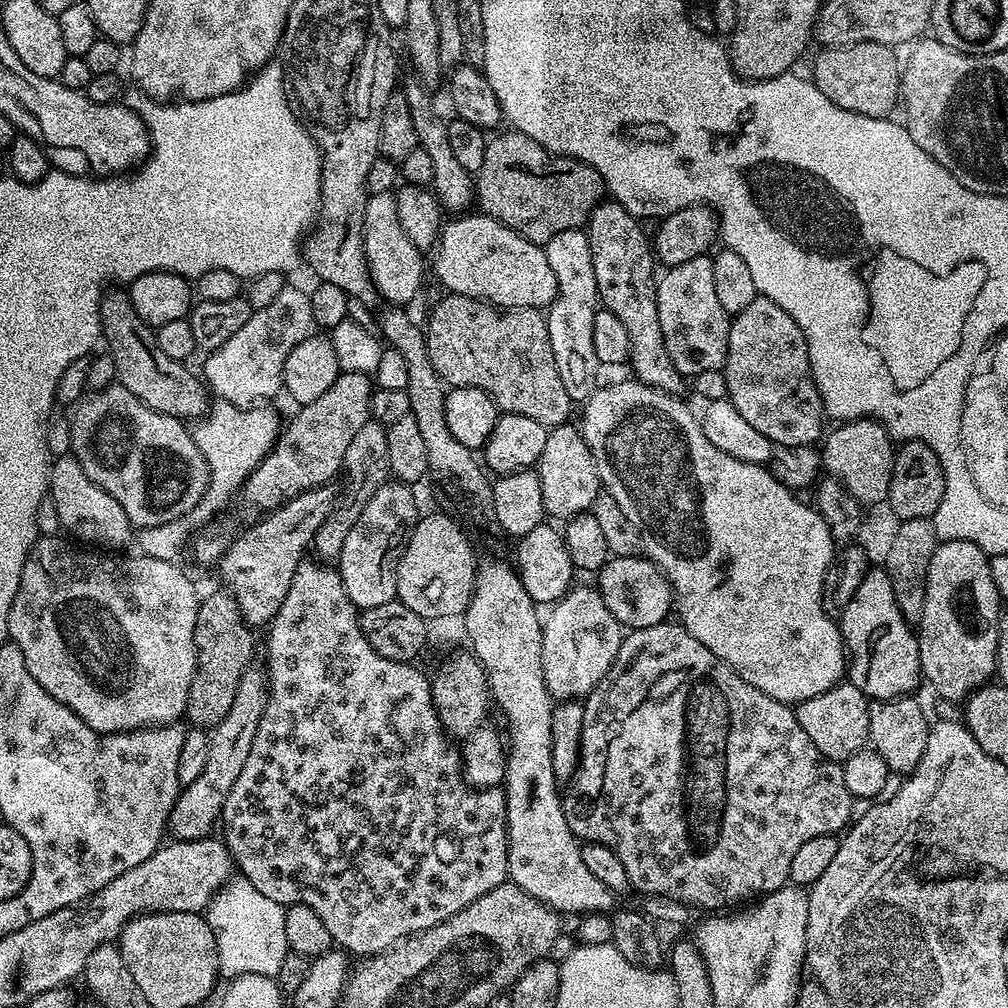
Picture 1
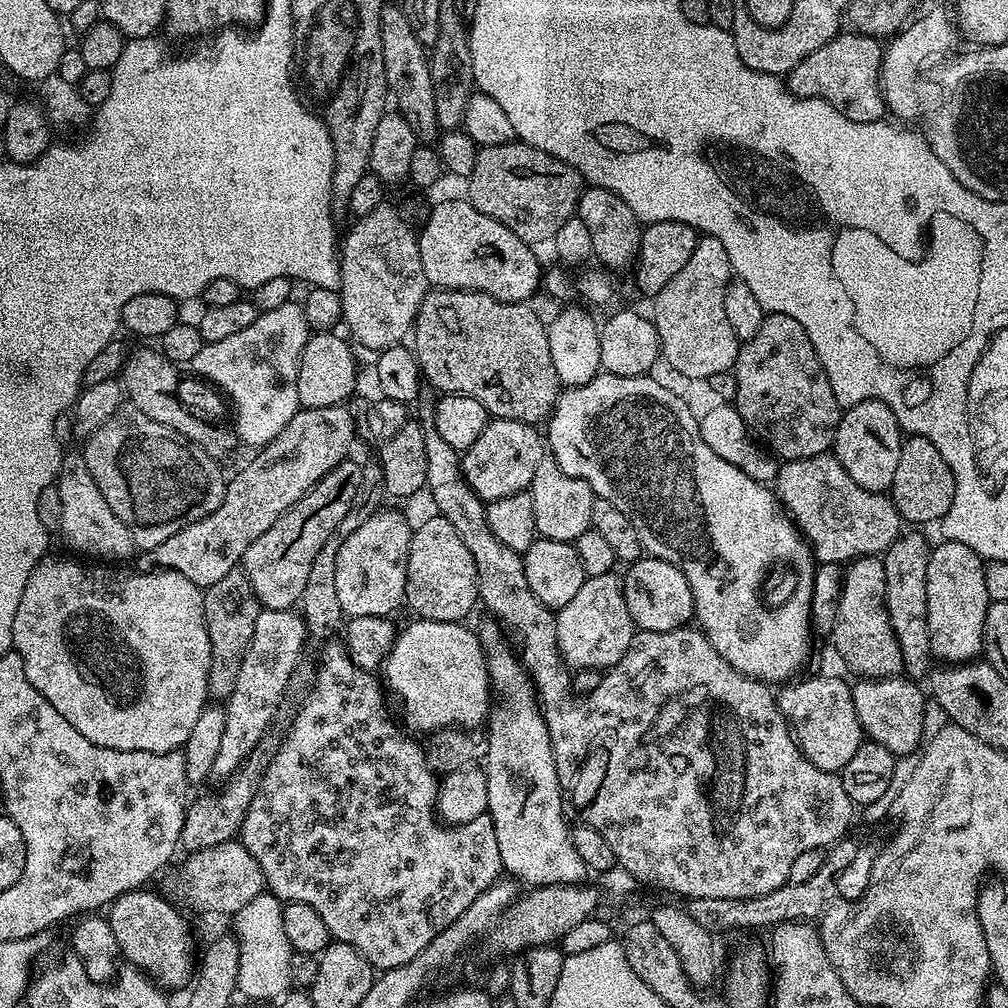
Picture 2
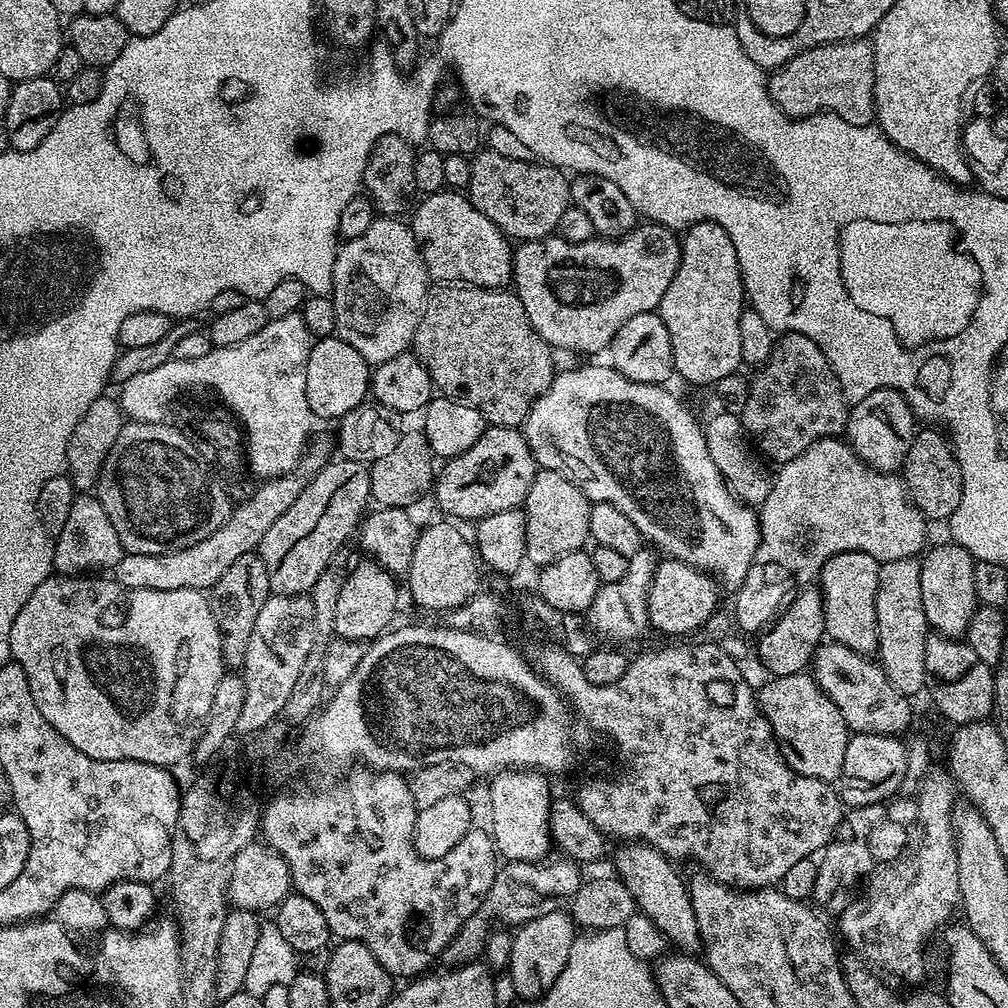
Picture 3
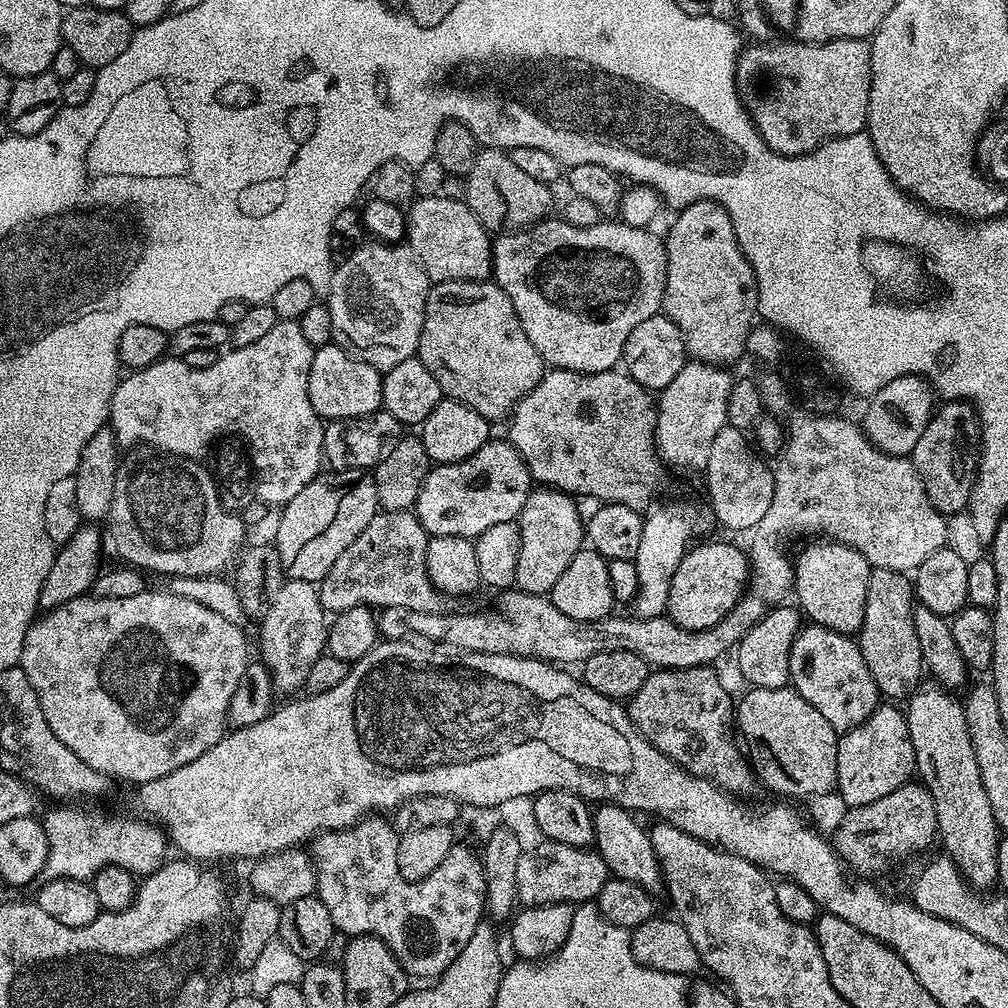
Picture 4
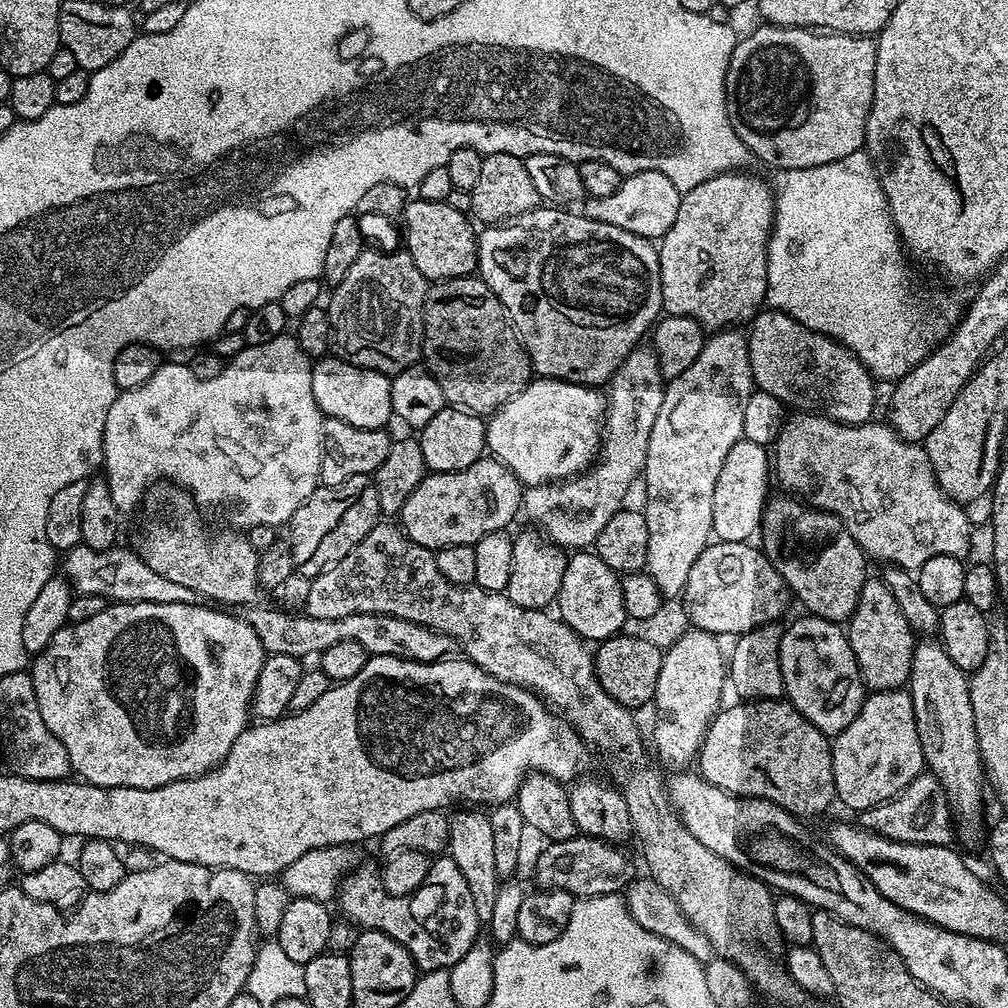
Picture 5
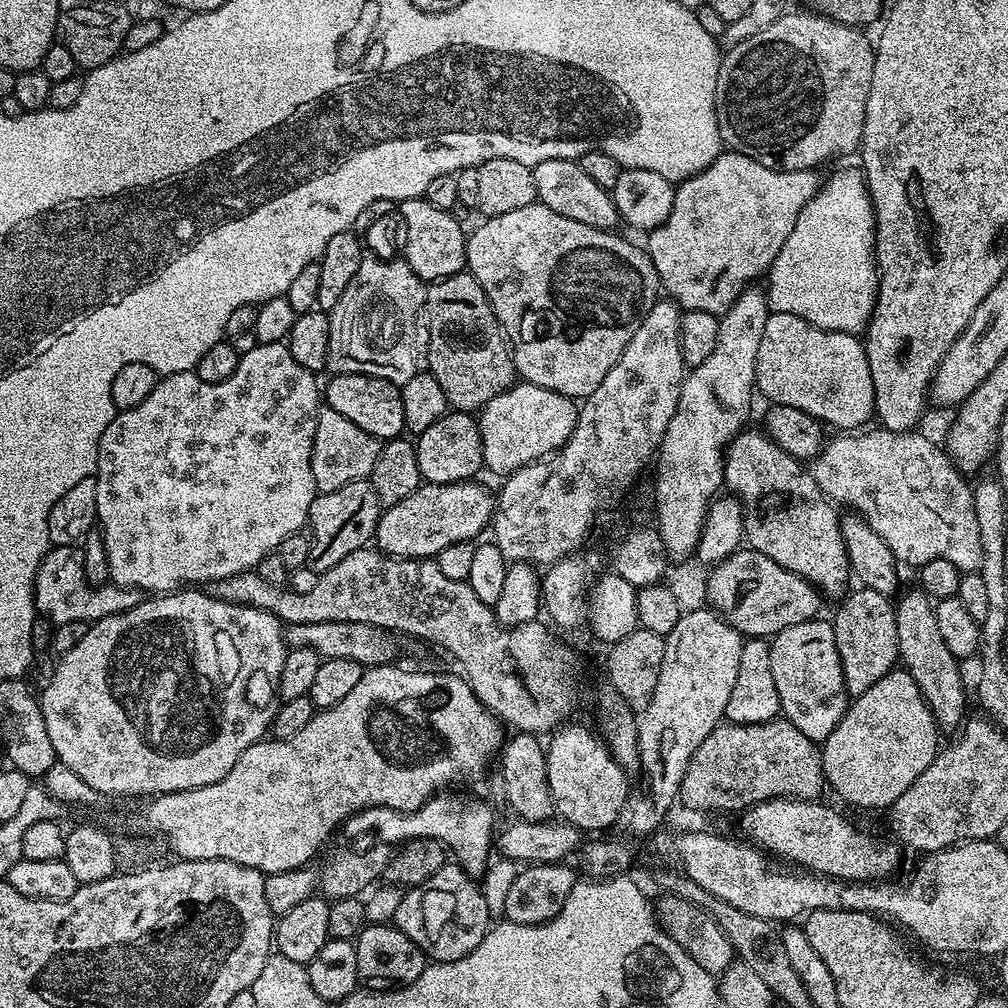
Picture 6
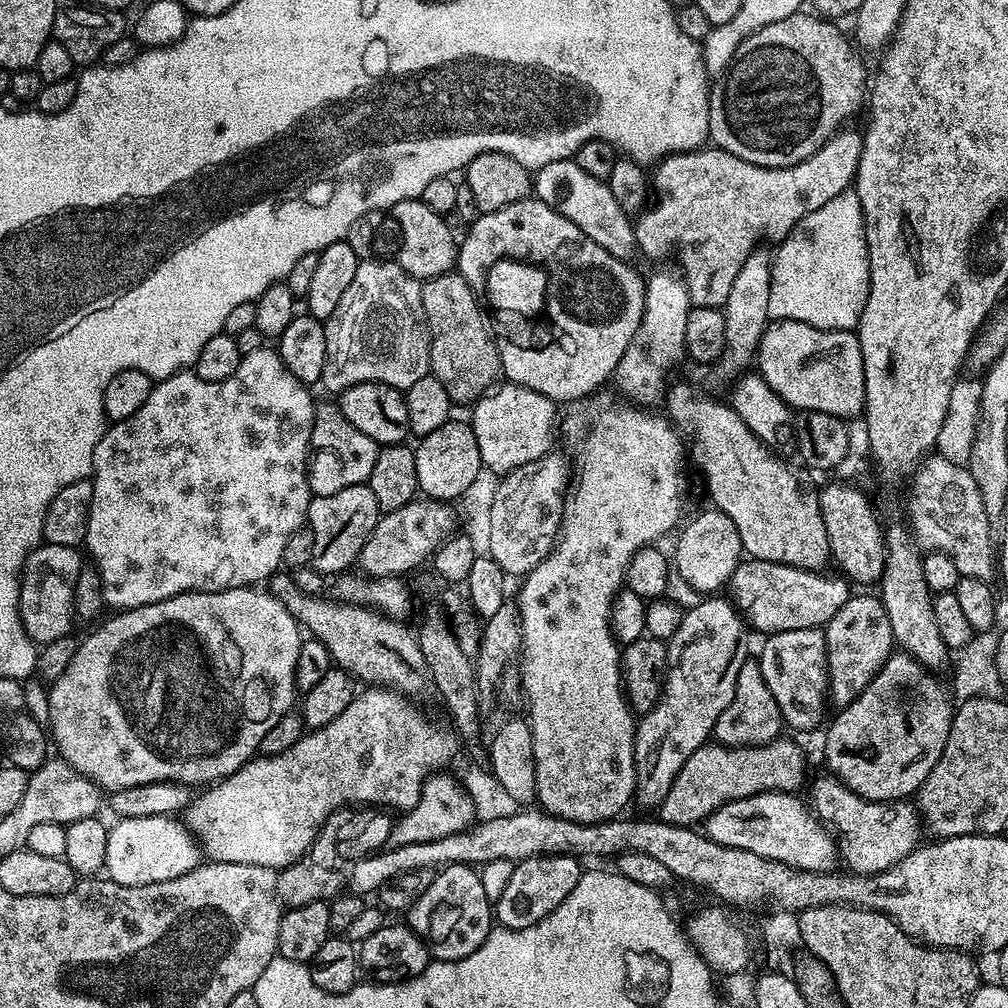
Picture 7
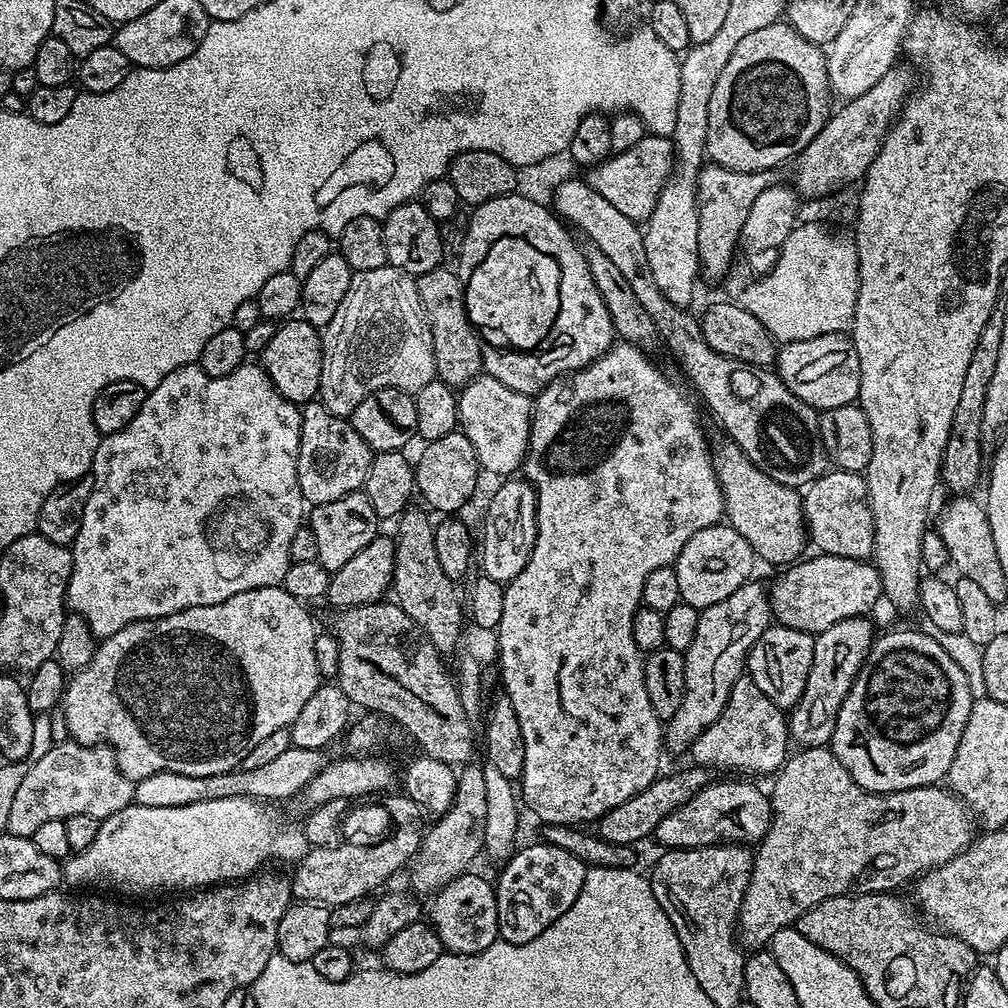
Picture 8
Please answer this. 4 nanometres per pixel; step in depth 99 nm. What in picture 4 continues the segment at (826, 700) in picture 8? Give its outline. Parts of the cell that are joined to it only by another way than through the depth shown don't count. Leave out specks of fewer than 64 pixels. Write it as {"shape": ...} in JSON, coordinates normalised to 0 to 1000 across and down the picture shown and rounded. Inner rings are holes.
{"shape":[[[865,564],[863,581],[859,581],[859,609],[855,613],[851,638],[874,691],[889,696],[896,695],[914,682],[913,670],[916,672],[919,667],[905,612],[906,602],[907,579],[898,568]]]}

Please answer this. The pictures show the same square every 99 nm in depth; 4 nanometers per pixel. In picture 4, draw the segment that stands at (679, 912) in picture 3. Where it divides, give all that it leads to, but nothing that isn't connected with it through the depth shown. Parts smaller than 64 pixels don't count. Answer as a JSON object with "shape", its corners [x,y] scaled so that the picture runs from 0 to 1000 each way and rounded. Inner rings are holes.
{"shape":[[[596,797],[587,808],[590,844],[595,846],[604,866],[610,872],[629,875],[648,887],[658,886],[659,870],[655,868],[653,851],[649,847],[644,822],[638,821],[630,812],[632,813],[624,803],[617,802],[614,798]]]}

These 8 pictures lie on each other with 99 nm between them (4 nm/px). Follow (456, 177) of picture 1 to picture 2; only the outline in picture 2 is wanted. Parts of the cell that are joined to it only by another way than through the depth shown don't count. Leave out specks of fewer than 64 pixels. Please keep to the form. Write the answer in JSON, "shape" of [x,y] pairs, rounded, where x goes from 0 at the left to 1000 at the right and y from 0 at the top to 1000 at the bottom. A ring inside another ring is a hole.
{"shape":[[[382,5],[378,9],[377,29],[383,81],[388,98],[391,100],[392,110],[401,115],[417,141],[432,140],[438,134],[438,128],[435,117],[432,116],[431,85],[428,81],[424,47],[416,42],[400,7],[396,5]]]}

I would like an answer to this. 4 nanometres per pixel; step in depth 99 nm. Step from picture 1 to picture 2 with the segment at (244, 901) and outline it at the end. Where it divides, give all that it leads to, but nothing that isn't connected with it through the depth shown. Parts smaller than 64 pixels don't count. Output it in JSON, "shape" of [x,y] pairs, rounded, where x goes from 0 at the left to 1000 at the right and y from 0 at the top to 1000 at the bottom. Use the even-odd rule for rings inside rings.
{"shape":[[[269,887],[252,891],[240,903],[232,906],[234,922],[232,928],[236,935],[236,974],[234,983],[240,989],[247,988],[250,992],[270,992],[287,983],[288,950],[290,939],[284,935],[284,922],[280,920],[280,903],[282,897]]]}

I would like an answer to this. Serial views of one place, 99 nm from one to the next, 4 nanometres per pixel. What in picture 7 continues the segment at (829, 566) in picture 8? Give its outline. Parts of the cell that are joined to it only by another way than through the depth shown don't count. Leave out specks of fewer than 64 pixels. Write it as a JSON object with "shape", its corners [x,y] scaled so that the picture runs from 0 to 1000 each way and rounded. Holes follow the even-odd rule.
{"shape":[[[742,554],[728,565],[724,576],[724,591],[739,616],[745,622],[747,619],[757,629],[801,623],[816,624],[823,613],[835,605],[843,590],[842,576],[836,570],[817,569],[813,565]]]}

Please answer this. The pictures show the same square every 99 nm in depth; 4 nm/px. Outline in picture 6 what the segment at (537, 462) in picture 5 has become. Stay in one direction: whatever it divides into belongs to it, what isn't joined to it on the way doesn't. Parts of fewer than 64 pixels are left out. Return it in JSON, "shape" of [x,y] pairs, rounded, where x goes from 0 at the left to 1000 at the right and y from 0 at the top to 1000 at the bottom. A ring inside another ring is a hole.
{"shape":[[[513,379],[494,395],[480,402],[475,410],[480,464],[488,468],[507,470],[516,464],[553,448],[563,438],[571,422],[573,401],[566,393],[559,393],[550,387]]]}

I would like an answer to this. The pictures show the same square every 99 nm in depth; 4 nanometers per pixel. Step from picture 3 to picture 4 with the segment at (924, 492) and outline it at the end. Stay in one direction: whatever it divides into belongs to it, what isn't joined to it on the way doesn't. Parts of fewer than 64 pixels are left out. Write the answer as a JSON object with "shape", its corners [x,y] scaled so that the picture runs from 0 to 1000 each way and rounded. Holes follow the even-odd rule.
{"shape":[[[942,397],[926,408],[921,416],[911,442],[903,453],[917,479],[919,490],[930,506],[944,514],[947,508],[955,509],[960,503],[968,481],[970,449],[972,447],[972,415],[963,400]]]}

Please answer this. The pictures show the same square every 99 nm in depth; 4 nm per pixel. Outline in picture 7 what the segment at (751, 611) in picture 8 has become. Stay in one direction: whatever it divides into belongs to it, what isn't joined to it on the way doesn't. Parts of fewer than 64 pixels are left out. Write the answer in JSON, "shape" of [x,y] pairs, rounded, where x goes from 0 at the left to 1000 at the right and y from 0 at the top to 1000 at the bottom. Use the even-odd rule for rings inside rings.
{"shape":[[[706,589],[698,595],[695,599],[690,599],[686,604],[685,602],[680,606],[677,613],[677,621],[673,621],[673,625],[667,630],[666,635],[662,636],[663,641],[663,666],[659,673],[659,688],[650,702],[645,703],[644,706],[638,707],[637,713],[631,719],[631,789],[629,791],[630,797],[637,798],[641,802],[653,800],[656,795],[661,792],[661,788],[665,784],[665,780],[669,776],[669,772],[673,768],[673,764],[677,764],[677,760],[681,756],[681,752],[685,752],[685,748],[688,748],[688,744],[692,744],[697,738],[703,737],[704,731],[710,725],[710,717],[716,708],[716,704],[720,704],[720,700],[724,700],[724,696],[728,692],[728,685],[730,684],[730,663],[726,654],[730,651],[730,646],[734,643],[734,634],[738,631],[738,623],[740,624],[740,616],[733,603],[725,594],[719,593],[717,590]]]}

